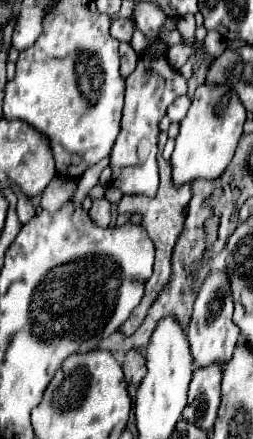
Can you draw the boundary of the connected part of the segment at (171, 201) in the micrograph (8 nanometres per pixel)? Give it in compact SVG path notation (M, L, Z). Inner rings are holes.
M162 152L158 154L158 164L160 164L160 188L158 188L158 194L154 198L148 198L148 196L122 196L122 200L118 202L118 212L122 212L122 214L124 212L128 212L128 214L142 214L144 216L142 226L148 230L148 234L150 234L150 238L152 238L152 242L156 246L154 274L146 282L146 294L144 294L140 306L134 308L134 312L130 314L130 318L122 324L122 334L126 334L126 336L130 336L130 334L134 334L138 330L138 326L146 318L148 308L152 306L152 302L156 300L158 292L164 288L164 284L170 278L170 256L172 256L172 248L174 248L174 242L176 242L176 238L178 238L178 234L182 230L182 224L184 224L182 210L188 206L188 202L192 198L192 184L190 182L186 182L182 186L174 186L170 164L162 158Z

